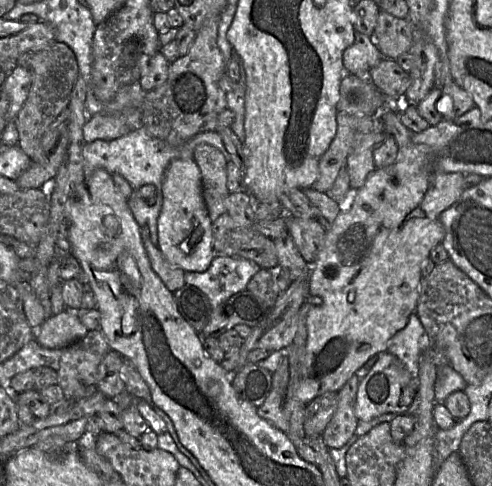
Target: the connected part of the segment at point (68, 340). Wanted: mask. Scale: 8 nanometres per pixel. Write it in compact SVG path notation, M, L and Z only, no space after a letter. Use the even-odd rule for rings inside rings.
M65 310L58 315L47 316L35 329L37 342L49 349L63 349L85 337L89 331L80 321L76 312Z

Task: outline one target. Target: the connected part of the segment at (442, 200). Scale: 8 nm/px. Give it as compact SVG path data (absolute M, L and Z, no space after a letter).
M388 101L385 107L376 115L380 128L391 135L398 144L398 155L393 164L385 168L375 168L367 177L365 184L358 190L352 191L350 207L341 211L333 222L332 227L326 231L323 245L316 260L311 264L309 274L309 293L307 302L309 309L306 317L307 341L305 355L301 362L300 381L295 392L295 397L304 404L310 403L314 398L326 392L338 392L346 381L372 356L387 351L389 340L401 329L403 329L412 312L416 311L420 295L420 283L422 279L422 264L430 256L430 251L440 244L445 237L445 229L440 222L440 215L459 199L465 190L465 174L454 172L446 173L436 165L434 150L426 144L417 144L412 140L413 133L404 126L399 118L398 109Z

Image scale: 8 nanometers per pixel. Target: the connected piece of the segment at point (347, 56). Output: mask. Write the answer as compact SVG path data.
M356 32L354 43L344 51L343 62L349 72L364 74L380 61L381 55L372 36Z

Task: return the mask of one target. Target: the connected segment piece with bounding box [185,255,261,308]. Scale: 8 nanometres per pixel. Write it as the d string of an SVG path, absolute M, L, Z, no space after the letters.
M216 255L206 271L186 271L185 283L200 289L215 308L232 295L246 290L250 279L260 269L249 259Z

